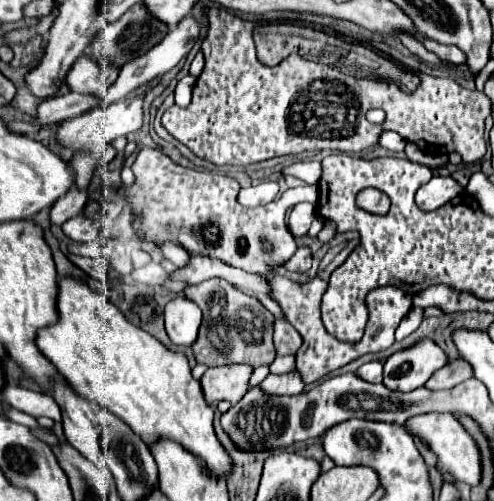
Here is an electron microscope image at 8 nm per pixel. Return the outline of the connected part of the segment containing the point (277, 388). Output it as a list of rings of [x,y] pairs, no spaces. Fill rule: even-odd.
[[[297,370],[287,372],[287,374],[269,374],[261,384],[259,384],[267,394],[273,396],[295,396],[301,394],[305,388],[305,382],[301,380],[301,374],[297,374]]]

